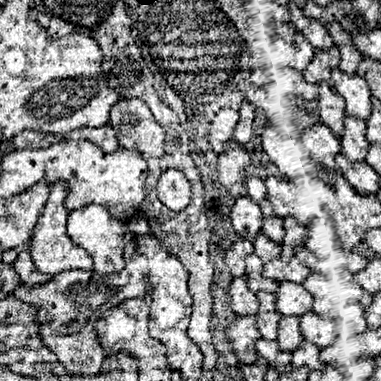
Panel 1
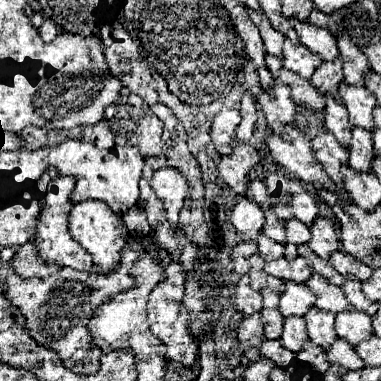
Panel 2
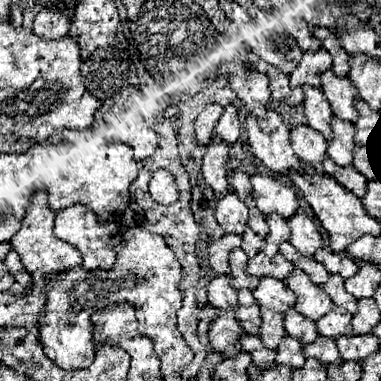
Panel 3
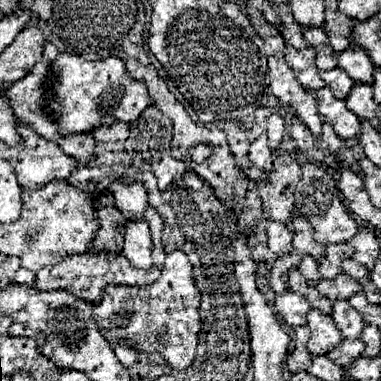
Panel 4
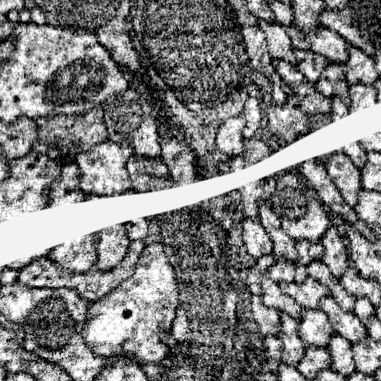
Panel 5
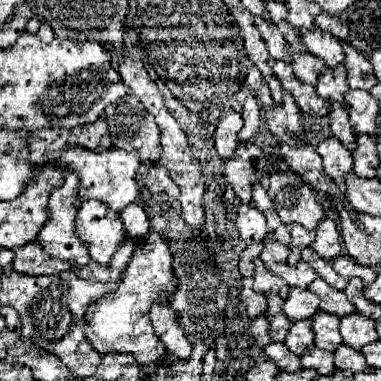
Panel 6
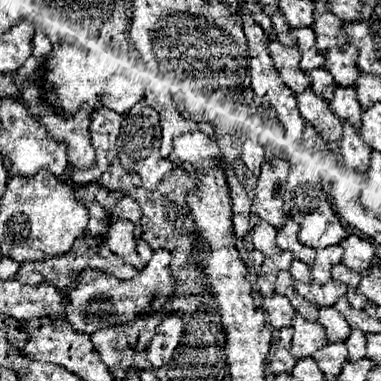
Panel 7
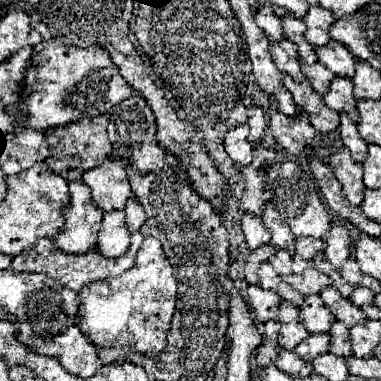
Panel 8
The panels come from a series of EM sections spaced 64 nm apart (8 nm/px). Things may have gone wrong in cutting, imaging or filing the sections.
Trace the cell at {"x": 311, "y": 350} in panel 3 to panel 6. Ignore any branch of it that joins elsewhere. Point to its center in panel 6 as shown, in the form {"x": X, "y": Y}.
{"x": 345, "y": 359}

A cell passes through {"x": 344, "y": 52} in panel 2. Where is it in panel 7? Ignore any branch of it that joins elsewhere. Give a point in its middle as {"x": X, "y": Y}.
{"x": 369, "y": 90}

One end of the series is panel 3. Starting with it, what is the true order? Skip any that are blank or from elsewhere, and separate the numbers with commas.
3, 1, 2, 6, 5, 8, 4, 7

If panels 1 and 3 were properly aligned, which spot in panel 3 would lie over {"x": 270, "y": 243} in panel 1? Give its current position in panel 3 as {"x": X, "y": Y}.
{"x": 259, "y": 243}

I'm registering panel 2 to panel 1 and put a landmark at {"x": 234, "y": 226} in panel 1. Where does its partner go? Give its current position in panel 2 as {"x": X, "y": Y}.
{"x": 233, "y": 222}

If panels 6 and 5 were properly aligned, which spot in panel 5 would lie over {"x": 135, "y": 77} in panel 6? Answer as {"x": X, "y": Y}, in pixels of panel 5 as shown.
{"x": 133, "y": 72}

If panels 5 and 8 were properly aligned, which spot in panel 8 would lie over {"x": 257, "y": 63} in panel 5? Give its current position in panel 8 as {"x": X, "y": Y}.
{"x": 259, "y": 69}

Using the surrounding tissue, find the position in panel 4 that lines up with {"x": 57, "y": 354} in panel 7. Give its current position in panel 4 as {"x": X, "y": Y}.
{"x": 77, "y": 364}

